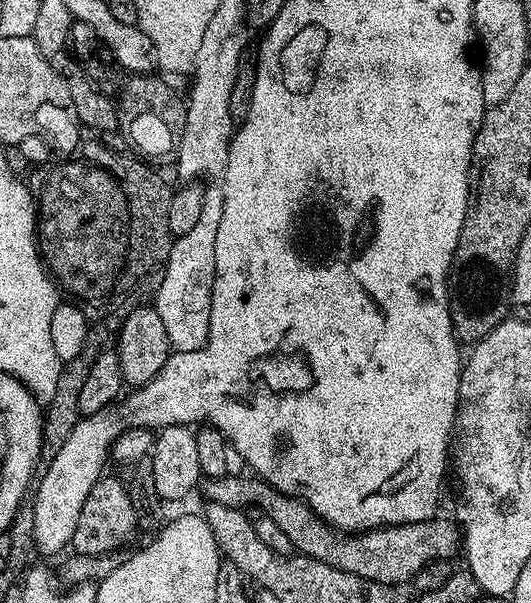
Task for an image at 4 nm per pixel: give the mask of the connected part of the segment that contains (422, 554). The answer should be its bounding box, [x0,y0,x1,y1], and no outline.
[198,473,462,587]

